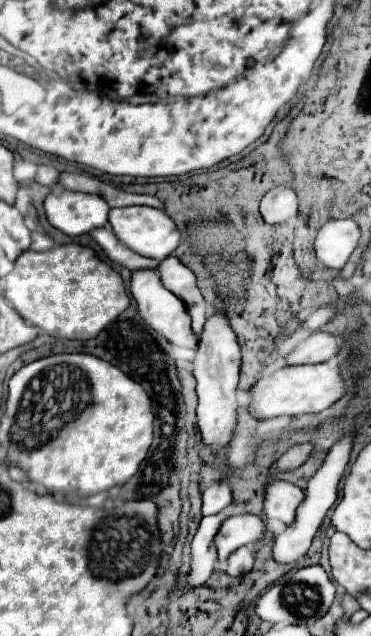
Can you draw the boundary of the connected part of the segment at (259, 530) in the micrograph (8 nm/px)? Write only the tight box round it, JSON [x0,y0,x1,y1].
[215,514,265,560]

